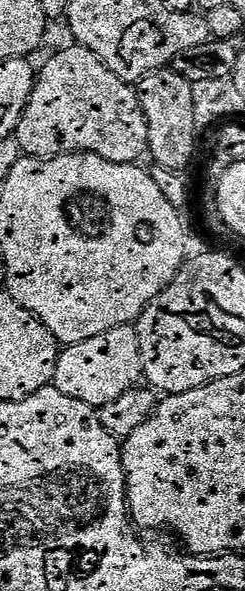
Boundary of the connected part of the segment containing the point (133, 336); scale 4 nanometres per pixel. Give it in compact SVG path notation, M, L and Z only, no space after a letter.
M130 325L101 332L99 336L93 336L93 340L81 340L72 346L63 346L59 351L53 384L65 392L65 396L73 396L73 400L81 400L98 408L117 400L117 396L125 396L125 392L136 389L143 377L139 332L134 325Z

